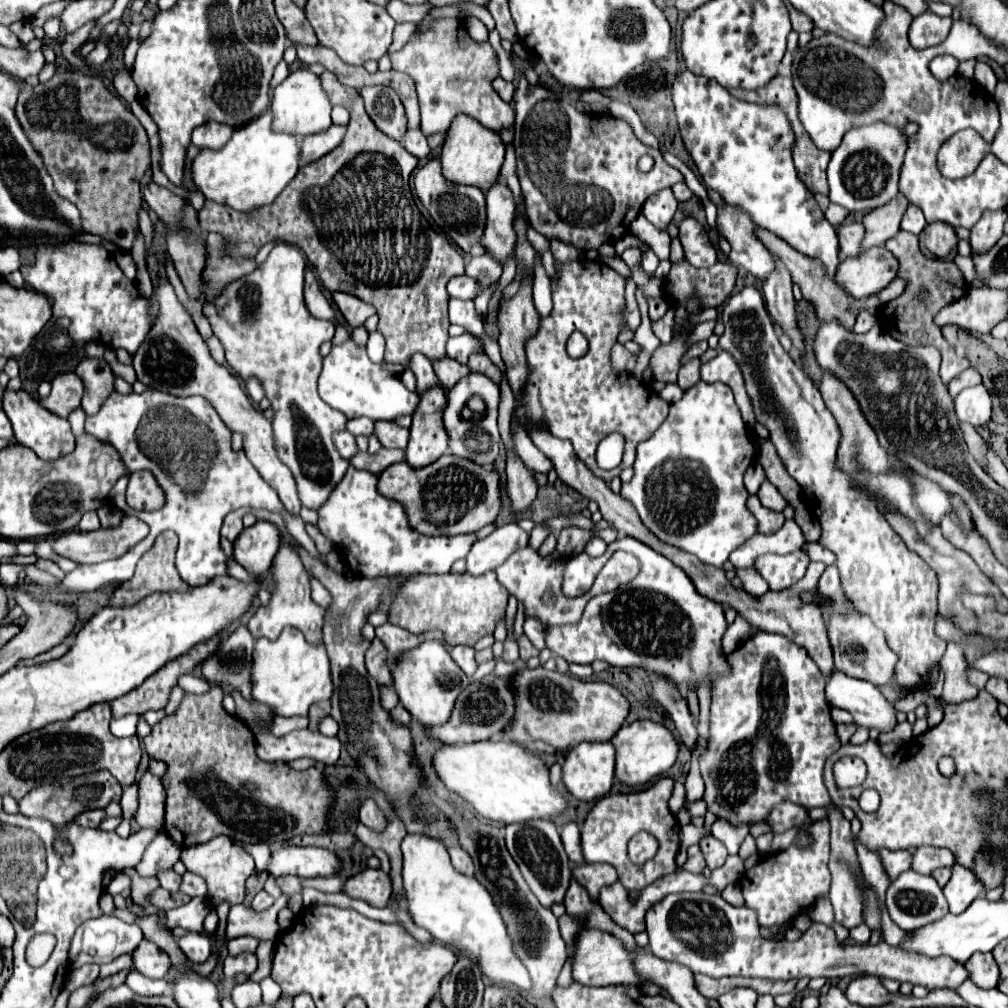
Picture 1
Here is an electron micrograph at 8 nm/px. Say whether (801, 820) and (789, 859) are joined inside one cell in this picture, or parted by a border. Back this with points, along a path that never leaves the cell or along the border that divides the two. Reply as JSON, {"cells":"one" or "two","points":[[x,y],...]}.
{"cells":"two","points":[[794,844],[799,845],[800,848],[809,848],[813,844],[813,836],[809,833],[809,827],[813,823]]}

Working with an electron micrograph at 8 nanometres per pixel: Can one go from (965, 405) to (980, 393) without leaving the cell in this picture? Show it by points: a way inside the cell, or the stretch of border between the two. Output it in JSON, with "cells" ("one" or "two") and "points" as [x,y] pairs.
{"cells":"one","points":[[969,395]]}

